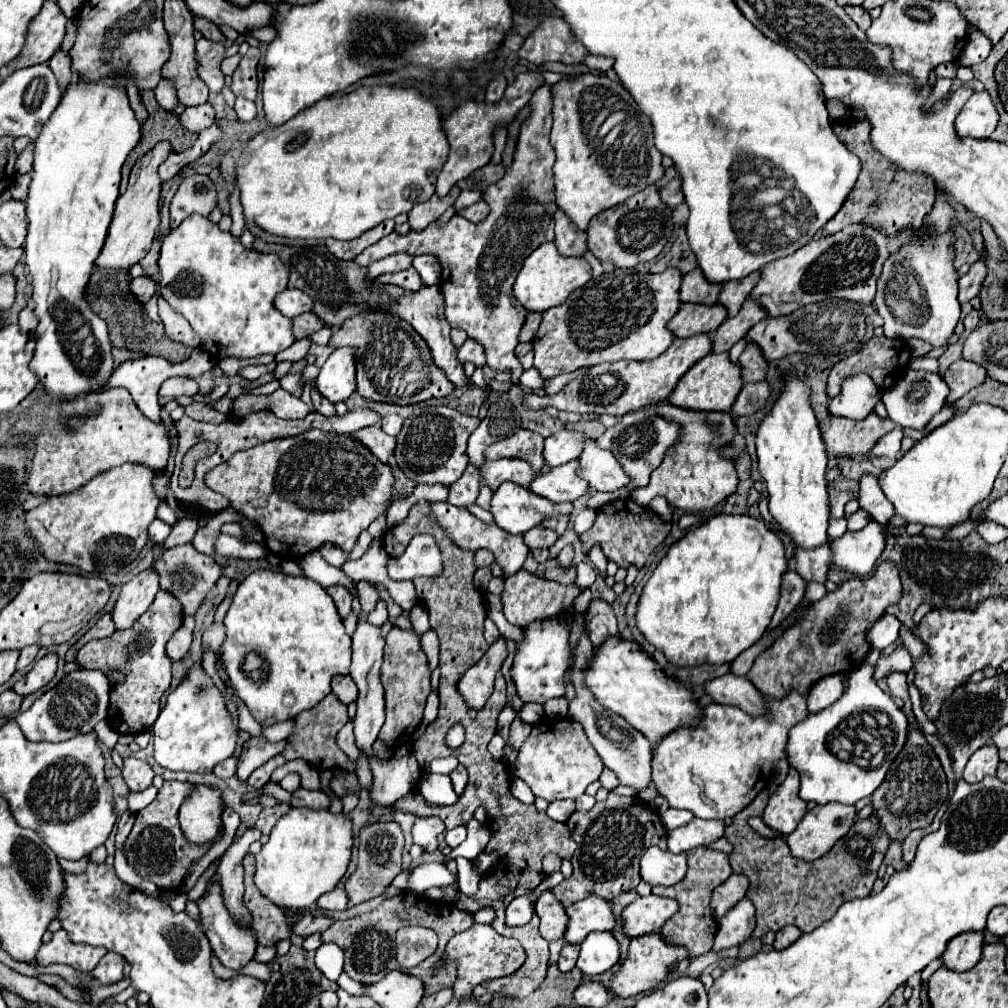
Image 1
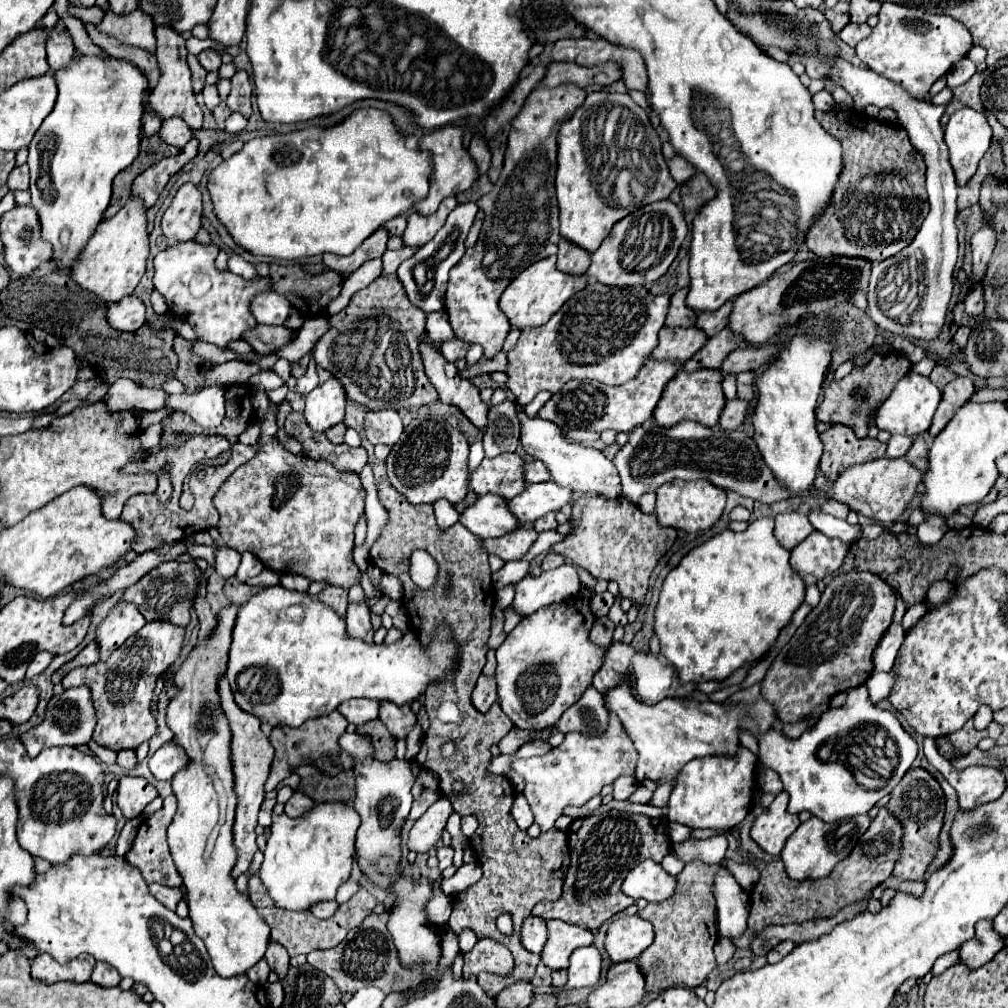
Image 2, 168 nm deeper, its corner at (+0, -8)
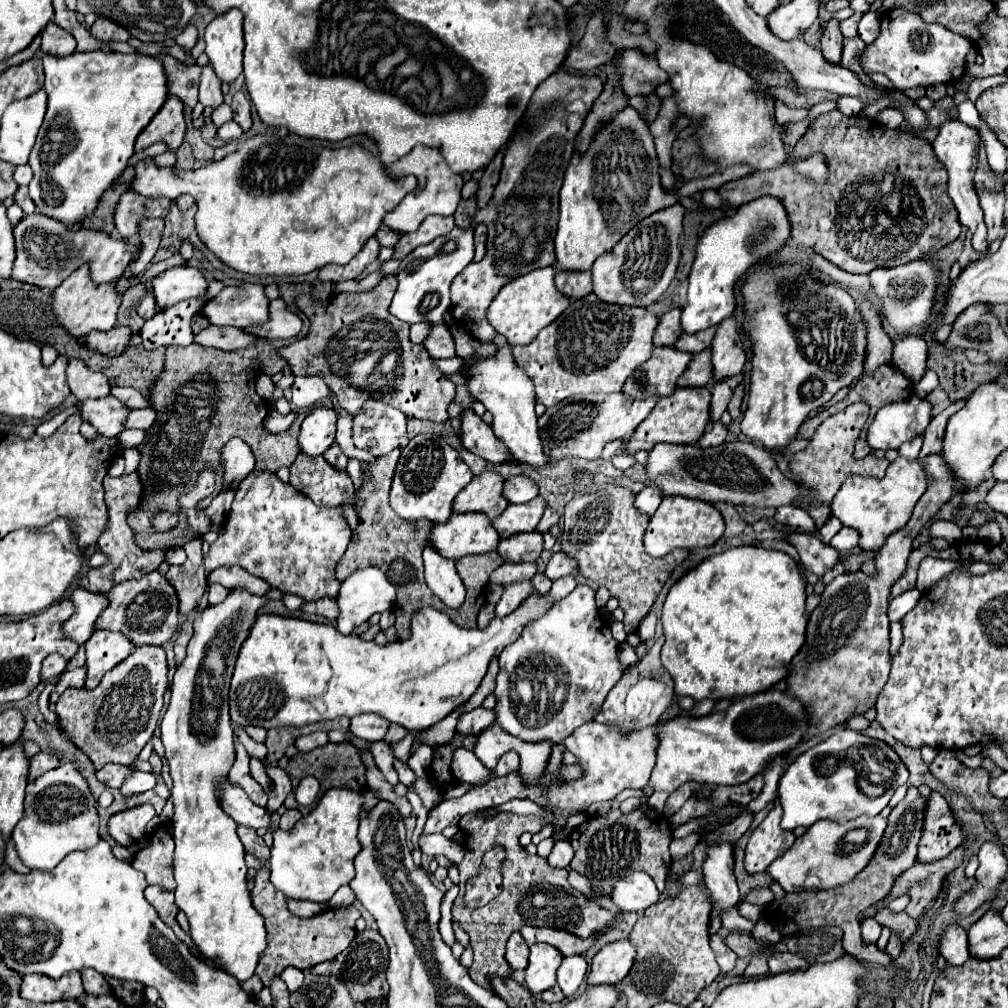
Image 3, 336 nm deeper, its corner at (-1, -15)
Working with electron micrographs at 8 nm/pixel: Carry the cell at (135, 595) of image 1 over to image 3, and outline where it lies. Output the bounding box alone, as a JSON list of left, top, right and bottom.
[86,630,132,688]

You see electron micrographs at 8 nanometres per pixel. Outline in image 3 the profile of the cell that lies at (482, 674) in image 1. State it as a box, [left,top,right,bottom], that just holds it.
[456,706,494,734]

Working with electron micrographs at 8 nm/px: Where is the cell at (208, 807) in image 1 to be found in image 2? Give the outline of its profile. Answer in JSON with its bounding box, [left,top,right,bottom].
[167,603,271,977]

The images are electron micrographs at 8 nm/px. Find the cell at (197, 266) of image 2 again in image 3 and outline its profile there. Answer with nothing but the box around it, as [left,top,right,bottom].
[152,266,208,308]

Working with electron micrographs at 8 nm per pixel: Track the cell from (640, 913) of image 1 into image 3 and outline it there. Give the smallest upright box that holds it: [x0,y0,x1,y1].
[588,938,636,984]

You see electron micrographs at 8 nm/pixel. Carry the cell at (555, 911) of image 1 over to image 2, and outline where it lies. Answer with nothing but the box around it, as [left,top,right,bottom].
[521,917,547,953]

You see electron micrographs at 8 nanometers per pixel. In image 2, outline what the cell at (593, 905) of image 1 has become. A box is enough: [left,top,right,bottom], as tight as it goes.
[541,921,593,969]

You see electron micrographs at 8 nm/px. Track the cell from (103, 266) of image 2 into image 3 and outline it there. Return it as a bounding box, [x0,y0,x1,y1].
[54,264,122,338]

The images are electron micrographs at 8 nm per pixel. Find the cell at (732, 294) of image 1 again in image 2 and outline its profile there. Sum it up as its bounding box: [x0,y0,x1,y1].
[695,301,733,337]

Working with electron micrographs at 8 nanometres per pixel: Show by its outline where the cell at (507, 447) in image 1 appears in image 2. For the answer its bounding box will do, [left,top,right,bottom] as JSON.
[469,453,525,499]

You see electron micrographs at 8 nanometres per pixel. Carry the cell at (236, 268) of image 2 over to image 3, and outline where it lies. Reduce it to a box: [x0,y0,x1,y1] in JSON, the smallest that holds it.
[202,282,268,326]

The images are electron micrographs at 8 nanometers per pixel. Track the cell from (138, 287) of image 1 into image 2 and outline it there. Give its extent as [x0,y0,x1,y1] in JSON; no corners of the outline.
[107,295,145,333]

